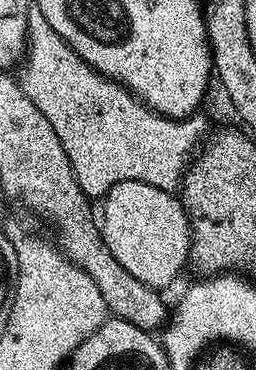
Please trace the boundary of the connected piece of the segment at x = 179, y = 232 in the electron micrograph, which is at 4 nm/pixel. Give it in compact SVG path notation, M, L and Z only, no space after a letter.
M120 182L110 188L101 204L100 231L112 258L132 278L152 289L166 290L190 259L190 223L181 199L144 182Z

